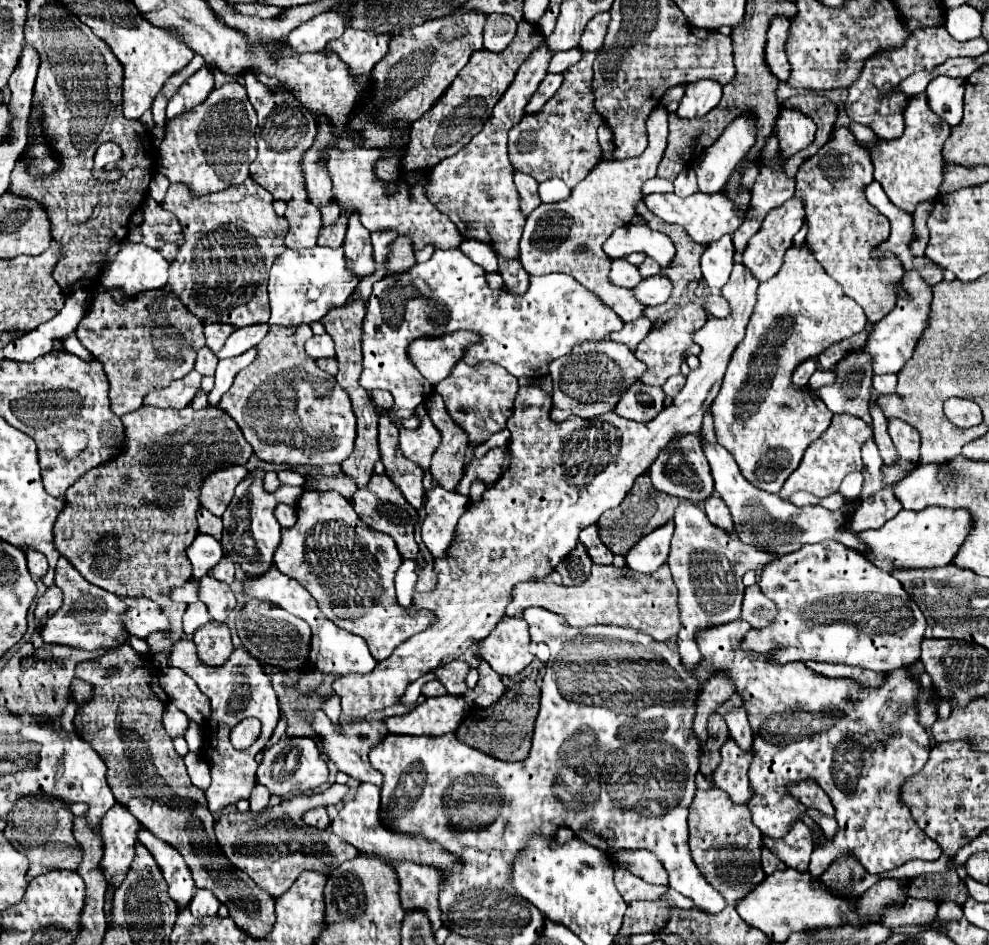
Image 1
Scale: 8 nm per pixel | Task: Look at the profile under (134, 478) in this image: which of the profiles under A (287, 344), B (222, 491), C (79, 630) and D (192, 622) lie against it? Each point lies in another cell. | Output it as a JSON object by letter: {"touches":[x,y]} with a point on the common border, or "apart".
{"A":{"touches":[238,426]},"B":{"touches":[211,474]},"C":{"touches":[85,578]},"D":{"touches":[183,615]}}

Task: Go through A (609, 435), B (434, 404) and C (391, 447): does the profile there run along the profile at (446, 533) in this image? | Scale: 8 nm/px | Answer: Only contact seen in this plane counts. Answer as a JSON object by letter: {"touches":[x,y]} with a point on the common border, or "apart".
{"A":{"touches":[456,531]},"B":{"touches":[439,481]},"C":{"touches":[422,485]}}

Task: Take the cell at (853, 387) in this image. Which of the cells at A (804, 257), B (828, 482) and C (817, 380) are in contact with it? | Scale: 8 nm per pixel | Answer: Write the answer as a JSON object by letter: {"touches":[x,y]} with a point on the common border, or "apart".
{"A":{"touches":[823,403]},"B":{"touches":[854,415]},"C":{"touches":[833,383]}}

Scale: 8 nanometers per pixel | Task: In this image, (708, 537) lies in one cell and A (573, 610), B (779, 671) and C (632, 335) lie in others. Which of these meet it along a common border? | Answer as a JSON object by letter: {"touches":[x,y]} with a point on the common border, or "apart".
{"A":{"touches":[677,597]},"B":{"touches":[709,629]},"C":"apart"}

